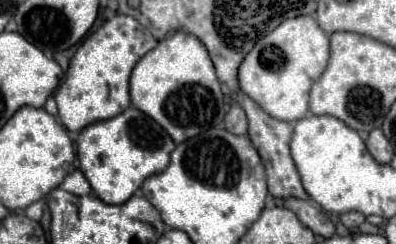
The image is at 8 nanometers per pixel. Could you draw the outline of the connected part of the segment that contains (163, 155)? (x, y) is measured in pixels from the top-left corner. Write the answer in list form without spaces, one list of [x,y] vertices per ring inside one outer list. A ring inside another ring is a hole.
[[[135,107],[125,109],[113,119],[87,125],[77,139],[77,155],[83,175],[91,183],[95,195],[111,205],[125,203],[147,177],[163,171],[173,149],[175,143],[167,131]]]

